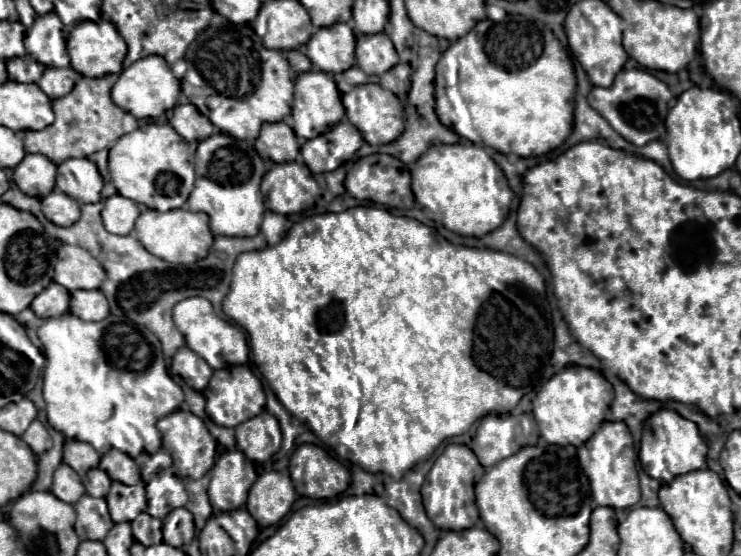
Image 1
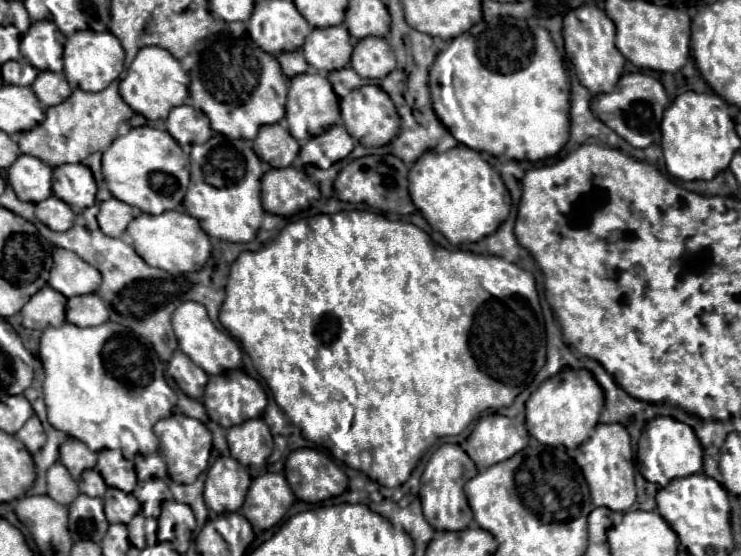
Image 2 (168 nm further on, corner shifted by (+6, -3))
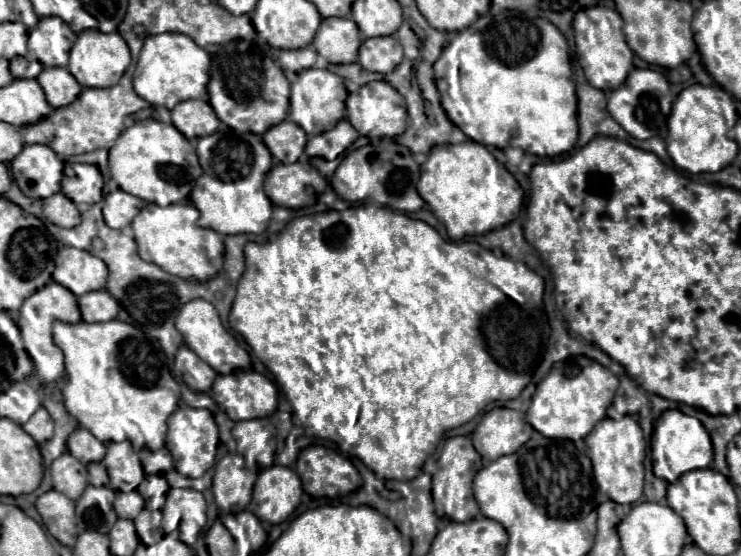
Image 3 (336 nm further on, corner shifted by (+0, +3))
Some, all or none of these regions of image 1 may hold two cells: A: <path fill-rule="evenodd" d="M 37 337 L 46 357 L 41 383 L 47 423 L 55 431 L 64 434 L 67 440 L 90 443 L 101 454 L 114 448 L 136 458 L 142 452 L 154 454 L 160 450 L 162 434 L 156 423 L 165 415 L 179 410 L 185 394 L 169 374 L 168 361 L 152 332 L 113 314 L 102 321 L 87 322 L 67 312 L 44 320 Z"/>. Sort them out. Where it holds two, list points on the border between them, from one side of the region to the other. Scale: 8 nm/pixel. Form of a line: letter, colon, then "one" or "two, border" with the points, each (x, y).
A: one

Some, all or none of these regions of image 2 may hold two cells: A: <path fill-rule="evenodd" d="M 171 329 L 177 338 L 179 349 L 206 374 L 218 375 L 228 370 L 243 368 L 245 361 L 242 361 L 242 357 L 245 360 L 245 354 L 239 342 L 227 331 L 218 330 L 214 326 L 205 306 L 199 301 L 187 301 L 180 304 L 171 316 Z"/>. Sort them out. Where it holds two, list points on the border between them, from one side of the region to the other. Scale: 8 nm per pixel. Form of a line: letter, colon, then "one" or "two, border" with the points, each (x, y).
A: one

